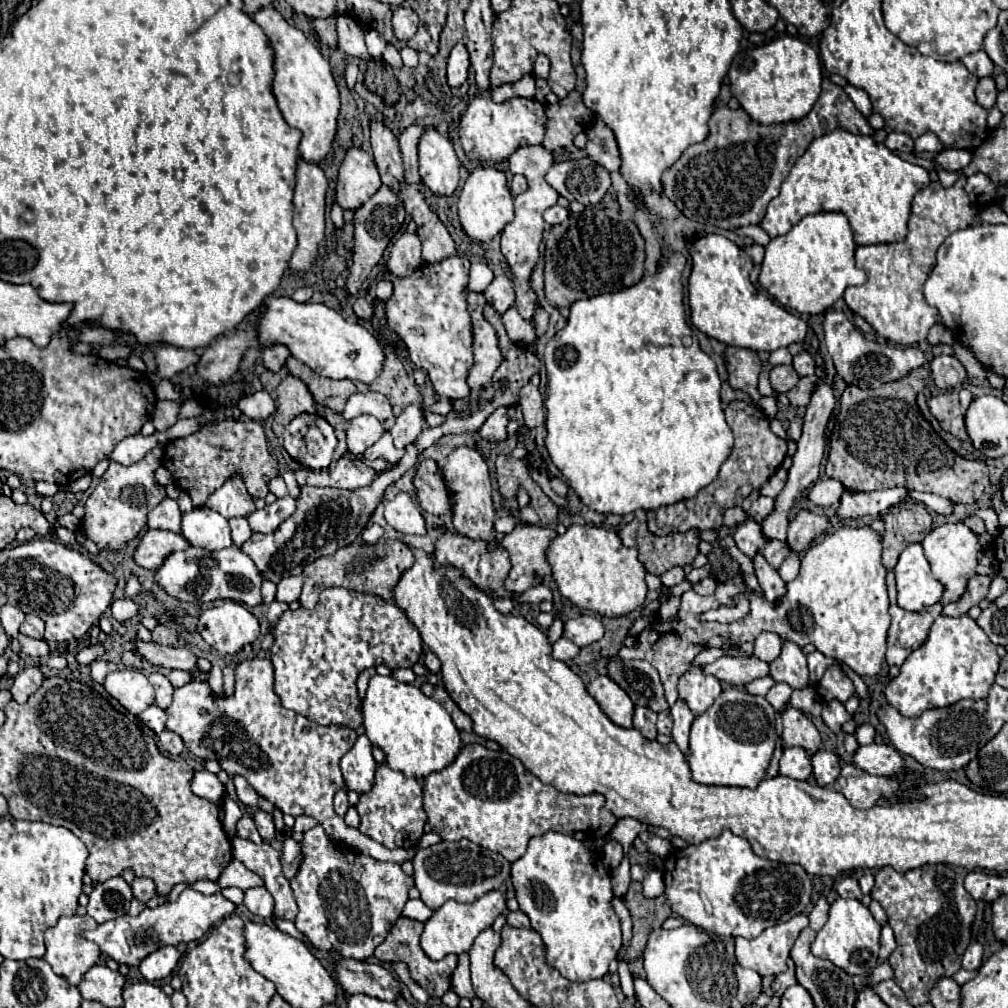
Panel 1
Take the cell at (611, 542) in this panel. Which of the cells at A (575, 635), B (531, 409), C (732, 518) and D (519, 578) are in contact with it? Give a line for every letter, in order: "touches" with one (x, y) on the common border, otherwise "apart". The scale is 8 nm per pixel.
A: touches (593, 613)
B: apart
C: apart
D: touches (547, 558)

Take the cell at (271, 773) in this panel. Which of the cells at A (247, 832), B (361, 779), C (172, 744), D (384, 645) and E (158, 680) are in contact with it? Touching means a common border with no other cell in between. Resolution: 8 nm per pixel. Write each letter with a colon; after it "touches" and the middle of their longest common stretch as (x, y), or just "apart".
A: apart
B: touches (341, 760)
C: touches (179, 737)
D: touches (296, 711)
E: touches (171, 700)

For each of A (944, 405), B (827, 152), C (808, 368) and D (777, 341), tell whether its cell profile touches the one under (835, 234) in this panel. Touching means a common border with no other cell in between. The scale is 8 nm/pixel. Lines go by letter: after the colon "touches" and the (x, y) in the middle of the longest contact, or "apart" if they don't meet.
A: apart
B: touches (823, 211)
C: apart
D: touches (775, 300)

